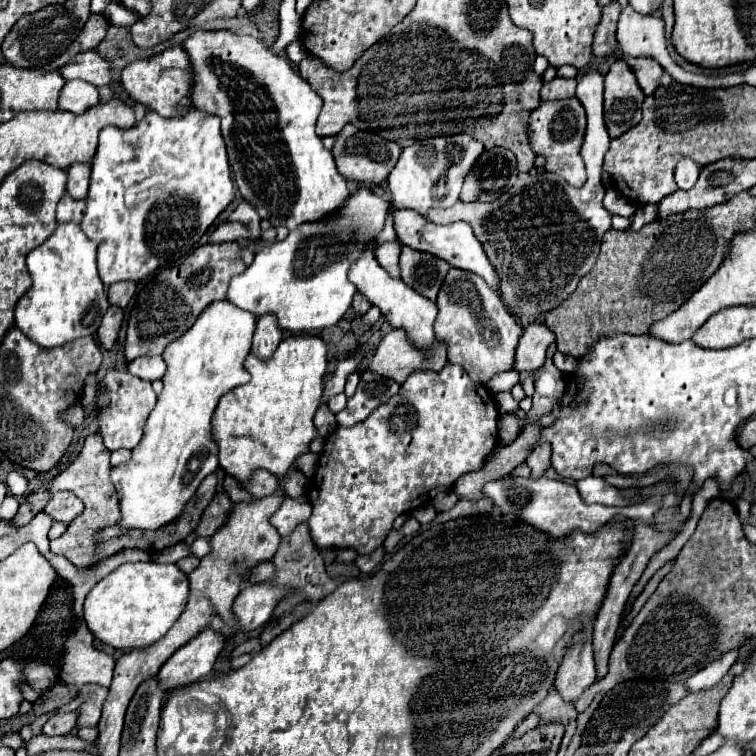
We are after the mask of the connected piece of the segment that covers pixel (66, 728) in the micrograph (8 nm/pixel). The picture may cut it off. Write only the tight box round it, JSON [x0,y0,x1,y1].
[42,713,76,735]

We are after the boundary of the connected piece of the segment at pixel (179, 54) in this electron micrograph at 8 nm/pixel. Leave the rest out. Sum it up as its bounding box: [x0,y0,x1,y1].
[120,45,192,115]

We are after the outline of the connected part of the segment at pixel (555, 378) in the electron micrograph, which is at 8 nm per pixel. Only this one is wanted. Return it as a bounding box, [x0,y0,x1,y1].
[522,343,566,425]

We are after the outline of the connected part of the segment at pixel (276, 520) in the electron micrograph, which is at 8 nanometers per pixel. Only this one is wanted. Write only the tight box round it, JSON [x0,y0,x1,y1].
[270,497,310,537]

